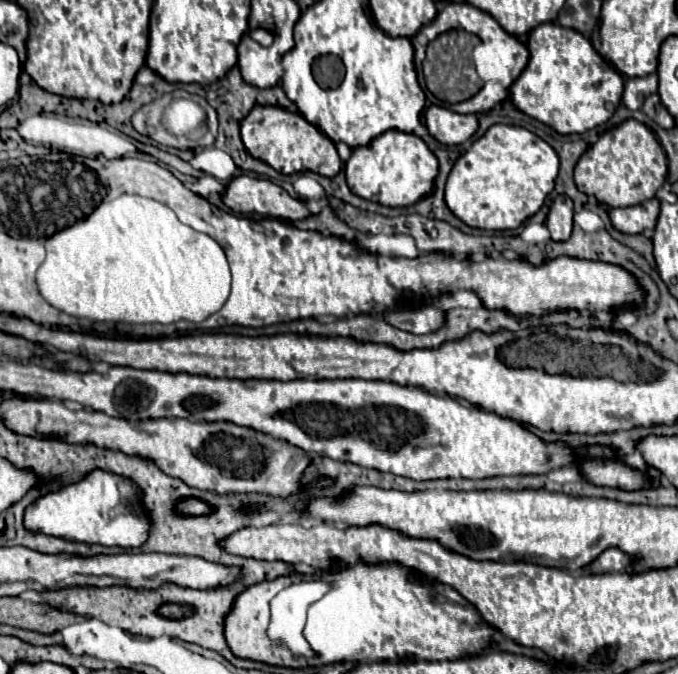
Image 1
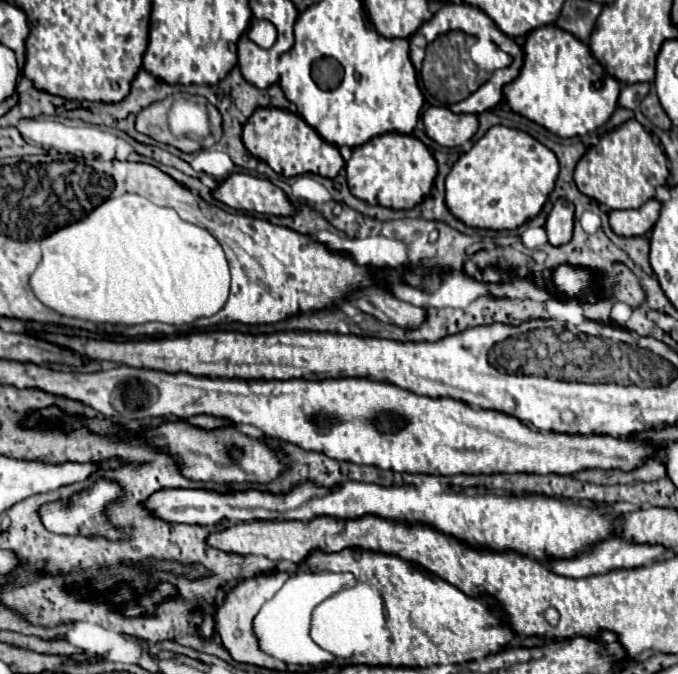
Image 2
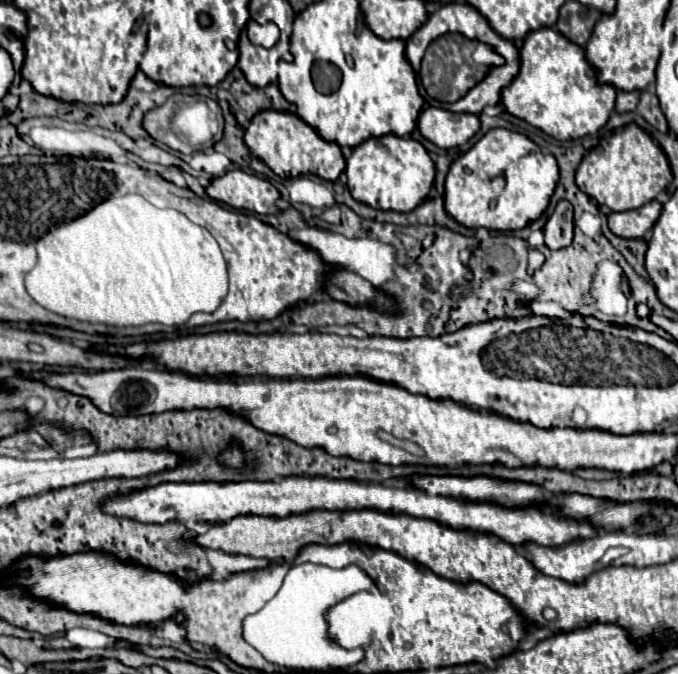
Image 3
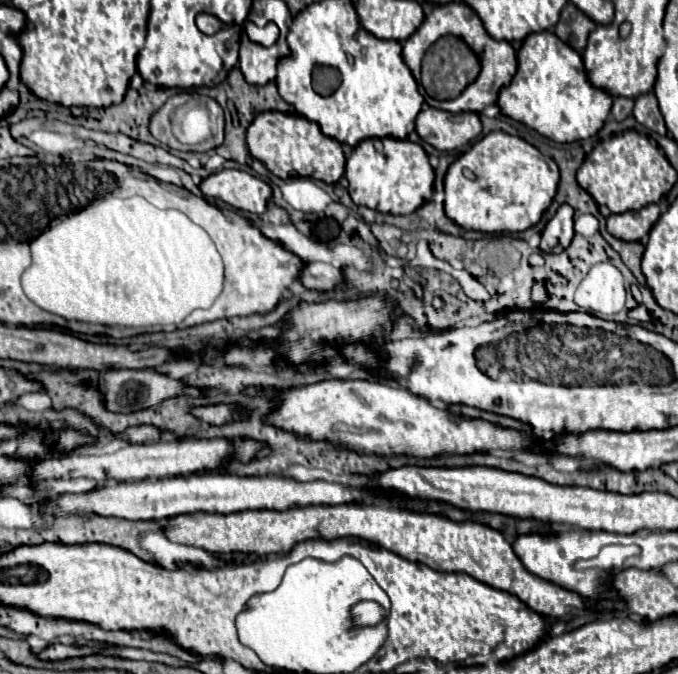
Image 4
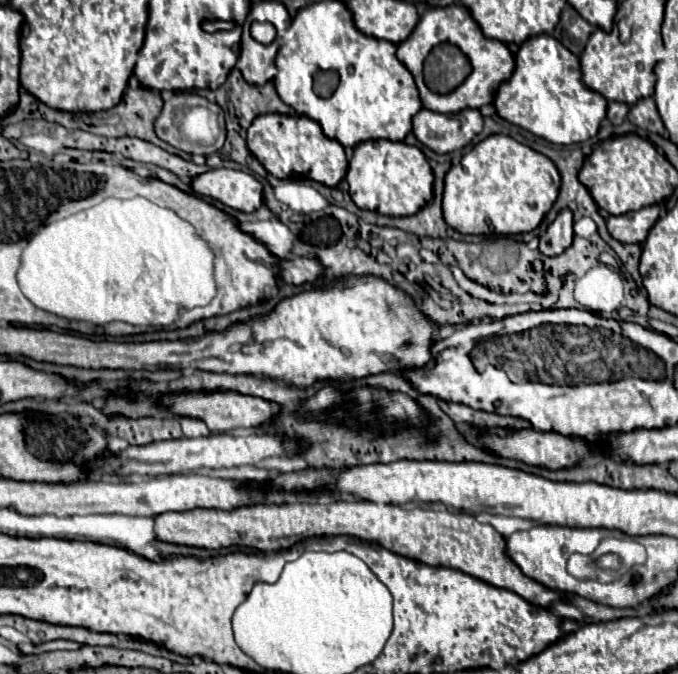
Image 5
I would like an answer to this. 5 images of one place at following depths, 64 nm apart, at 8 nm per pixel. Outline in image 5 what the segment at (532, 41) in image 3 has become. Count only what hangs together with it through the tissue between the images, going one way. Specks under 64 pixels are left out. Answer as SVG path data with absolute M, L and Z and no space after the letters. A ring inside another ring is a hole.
M538 34L526 40L520 50L516 52L516 70L508 82L504 82L494 98L494 106L500 118L522 126L530 130L532 134L552 142L552 144L574 144L574 142L584 142L592 136L596 136L600 122L606 118L606 108L608 100L600 94L590 90L582 82L582 70L580 70L580 60L574 56L568 48L558 44L550 34Z

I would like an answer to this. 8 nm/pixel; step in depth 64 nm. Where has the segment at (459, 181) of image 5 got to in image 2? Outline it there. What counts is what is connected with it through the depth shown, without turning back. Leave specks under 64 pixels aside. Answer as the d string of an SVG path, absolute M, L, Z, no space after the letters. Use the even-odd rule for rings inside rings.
M492 126L470 152L462 154L446 176L446 206L466 226L484 230L514 230L534 218L558 176L556 154L530 134Z

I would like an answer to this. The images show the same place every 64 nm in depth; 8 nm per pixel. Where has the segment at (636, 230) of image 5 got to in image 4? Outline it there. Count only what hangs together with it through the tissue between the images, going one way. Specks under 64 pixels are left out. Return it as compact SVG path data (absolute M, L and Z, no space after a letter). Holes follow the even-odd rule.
M648 204L640 210L628 210L622 214L610 214L608 216L608 232L620 240L642 240L654 222L660 216L658 204Z

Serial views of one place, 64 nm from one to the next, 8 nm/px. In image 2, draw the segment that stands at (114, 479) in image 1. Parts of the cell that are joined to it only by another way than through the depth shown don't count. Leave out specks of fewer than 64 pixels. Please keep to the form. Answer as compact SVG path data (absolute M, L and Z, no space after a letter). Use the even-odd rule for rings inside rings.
M100 478L92 486L70 496L70 500L54 500L50 504L42 504L38 510L38 516L44 528L54 534L66 534L66 536L80 534L86 538L102 536L106 540L130 540L130 534L124 528L110 524L110 518L108 518L108 508L118 502L118 496L122 496L122 488L118 486L118 482Z

